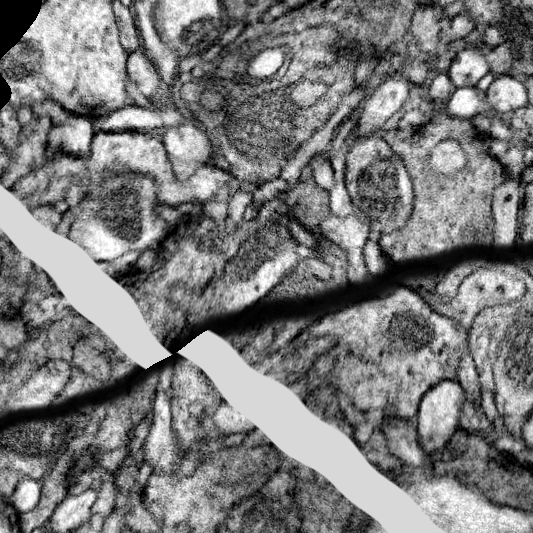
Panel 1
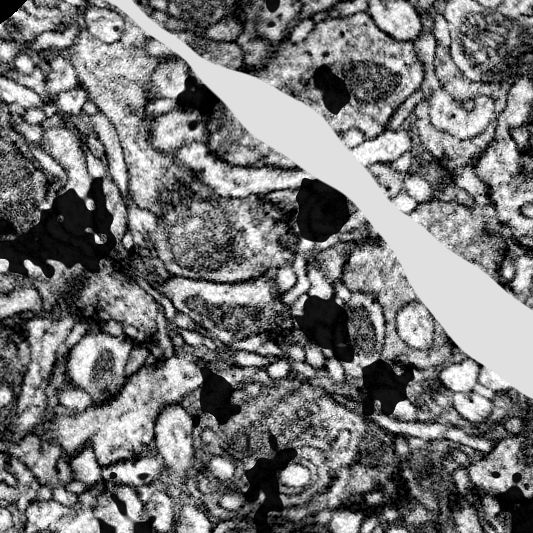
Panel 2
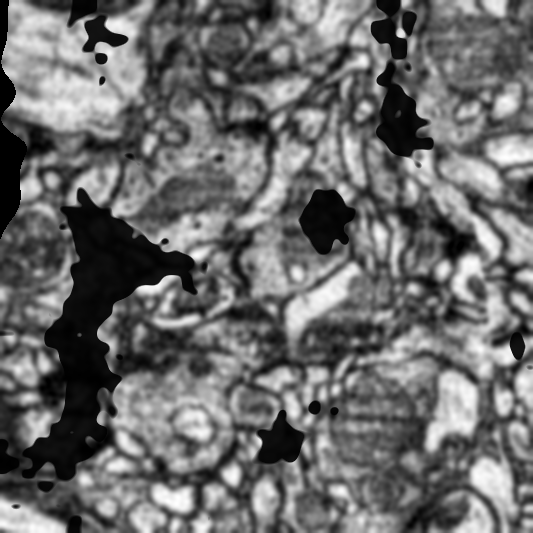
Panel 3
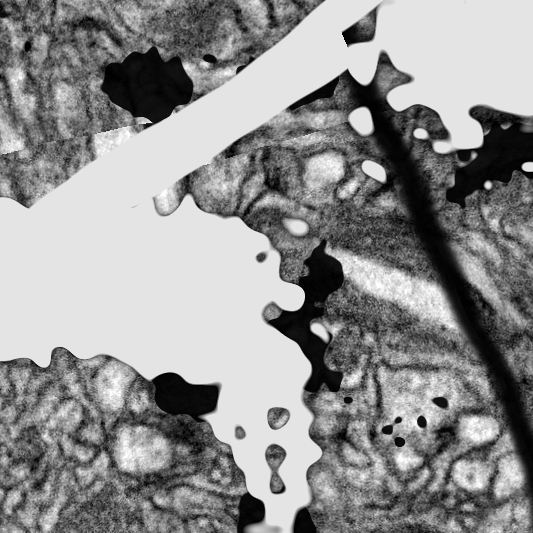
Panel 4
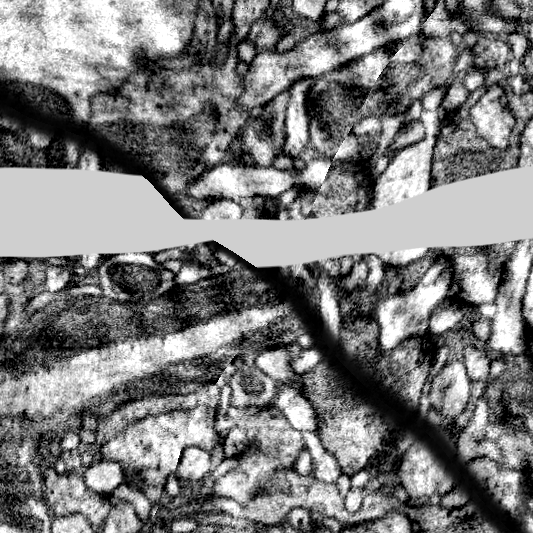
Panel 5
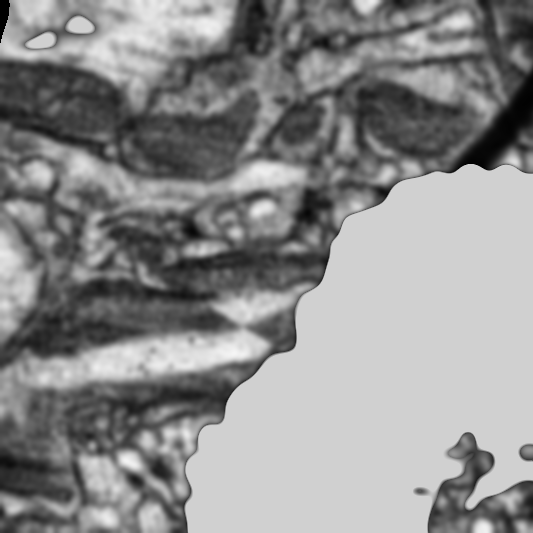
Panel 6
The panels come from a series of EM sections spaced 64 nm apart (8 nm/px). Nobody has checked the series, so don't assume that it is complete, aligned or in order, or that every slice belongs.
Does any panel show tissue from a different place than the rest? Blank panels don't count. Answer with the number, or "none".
none

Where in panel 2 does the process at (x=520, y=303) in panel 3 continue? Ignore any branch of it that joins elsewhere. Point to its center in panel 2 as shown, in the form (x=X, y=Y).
(x=84, y=467)

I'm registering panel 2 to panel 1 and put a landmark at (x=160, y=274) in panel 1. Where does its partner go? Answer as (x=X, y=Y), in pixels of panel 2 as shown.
(x=121, y=316)

